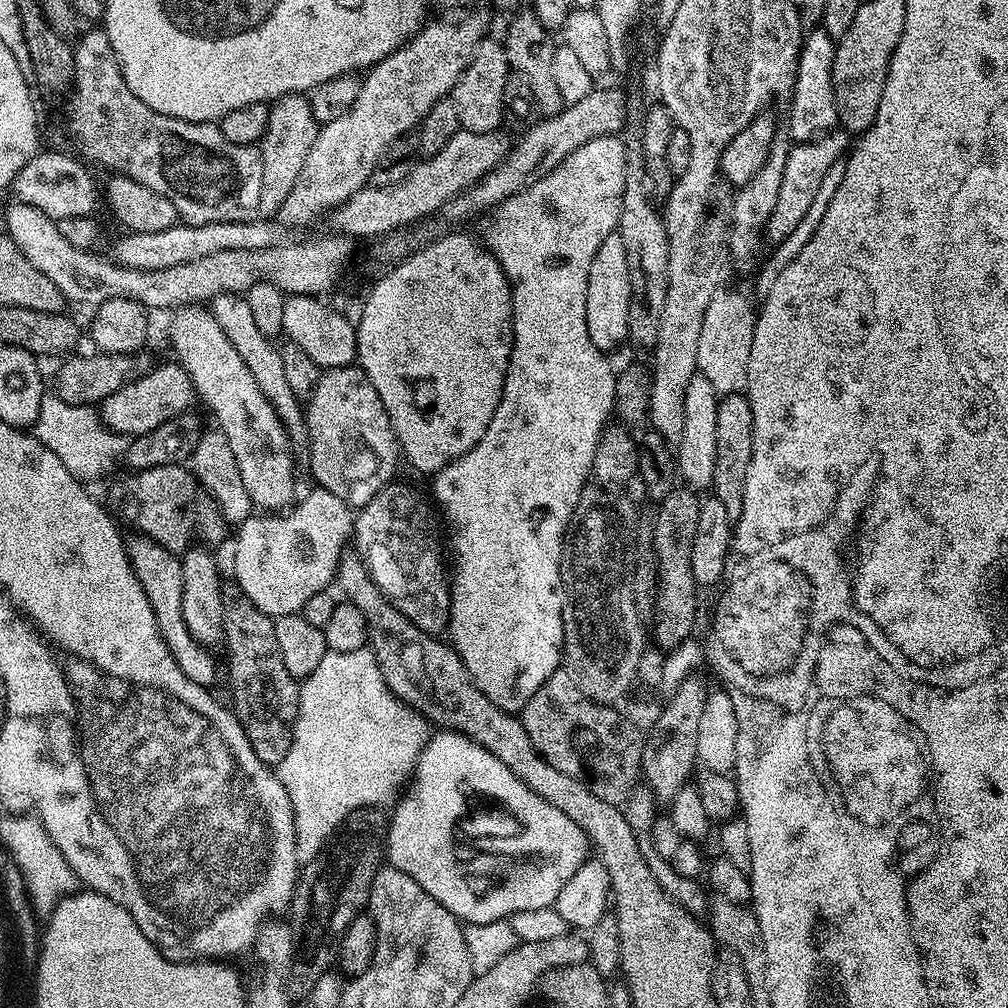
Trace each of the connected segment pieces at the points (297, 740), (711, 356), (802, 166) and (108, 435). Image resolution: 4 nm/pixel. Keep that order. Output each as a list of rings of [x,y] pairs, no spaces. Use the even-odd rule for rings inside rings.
[[[365,646],[349,652],[328,651],[322,658],[322,662],[318,662],[314,674],[310,674],[300,684],[300,705],[298,706],[298,718],[294,726],[294,738],[290,742],[290,751],[286,754],[286,758],[282,758],[282,762],[275,765],[274,768],[276,777],[282,782],[286,794],[290,798],[290,806],[294,810],[297,861],[301,865],[309,864],[314,858],[314,854],[318,854],[318,850],[322,850],[324,843],[336,833],[336,827],[354,810],[385,806],[384,804],[388,803],[388,805],[391,805],[401,795],[402,789],[409,783],[412,773],[416,771],[416,763],[421,750],[426,746],[429,735],[430,724],[429,721],[425,720],[424,715],[405,704],[388,688],[382,670],[376,661],[376,653],[372,651],[371,647]]]
[[[728,286],[718,287],[704,314],[697,356],[697,371],[714,386],[717,395],[737,395],[747,387],[755,325],[756,310],[749,300]]]
[[[843,130],[826,132],[815,140],[801,140],[789,147],[786,170],[782,170],[782,187],[778,189],[778,202],[774,202],[774,214],[770,214],[768,219],[767,239],[769,236],[772,242],[779,242],[786,238],[786,234],[790,234],[790,230],[798,226],[798,222],[802,222],[806,210],[818,195],[818,186],[822,186],[826,170],[830,170],[830,166],[840,160],[849,148],[850,136]]]
[[[45,394],[42,398],[34,435],[47,448],[54,450],[62,466],[66,466],[66,470],[70,470],[70,474],[74,474],[81,482],[96,480],[99,476],[106,475],[116,463],[119,465],[130,443],[129,437],[111,432],[91,407],[62,402],[62,398],[54,394]]]

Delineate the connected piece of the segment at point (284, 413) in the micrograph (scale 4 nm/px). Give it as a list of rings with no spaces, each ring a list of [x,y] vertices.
[[[247,295],[215,296],[210,302],[210,310],[218,324],[222,326],[222,332],[226,334],[226,338],[230,338],[230,342],[234,342],[234,348],[238,350],[238,354],[242,354],[242,360],[250,366],[250,374],[254,374],[254,382],[258,382],[258,386],[262,390],[262,394],[266,394],[270,406],[274,406],[278,418],[284,423],[284,429],[292,438],[293,445],[303,445],[306,433],[301,397],[295,396],[286,382],[280,348],[272,345],[275,343],[269,337],[264,336],[262,330],[258,330],[257,324],[254,323],[254,314],[250,310]]]

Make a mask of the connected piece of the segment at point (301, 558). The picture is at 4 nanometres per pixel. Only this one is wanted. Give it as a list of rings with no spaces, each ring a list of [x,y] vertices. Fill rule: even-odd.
[[[319,486],[313,489],[313,492],[308,492],[305,496],[303,493],[295,507],[287,514],[247,516],[237,531],[240,533],[236,536],[236,549],[232,552],[235,583],[239,584],[250,598],[250,602],[258,606],[258,610],[273,618],[297,615],[313,594],[325,591],[329,587],[328,583],[331,585],[335,581],[336,570],[340,567],[340,561],[346,552],[344,543],[347,540],[349,543],[354,536],[354,512],[350,505],[342,502],[338,494],[330,494],[330,490]]]

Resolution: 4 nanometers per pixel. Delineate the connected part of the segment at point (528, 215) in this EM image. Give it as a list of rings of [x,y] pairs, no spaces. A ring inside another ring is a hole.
[[[605,134],[593,140],[587,140],[574,154],[570,154],[554,170],[550,170],[540,180],[527,184],[522,191],[506,198],[501,204],[487,213],[488,221],[484,224],[482,243],[492,257],[502,266],[512,285],[512,349],[510,362],[506,370],[506,378],[502,386],[502,398],[498,402],[498,410],[494,410],[494,418],[490,418],[490,426],[486,426],[486,434],[466,454],[451,460],[445,468],[435,473],[431,495],[436,495],[435,503],[439,511],[452,523],[456,533],[452,536],[452,552],[456,555],[456,573],[450,576],[452,605],[448,615],[447,635],[455,648],[460,661],[472,675],[472,681],[504,712],[519,713],[524,703],[530,699],[561,667],[564,650],[564,594],[560,587],[560,549],[564,546],[564,538],[568,523],[572,520],[574,510],[578,506],[578,498],[589,483],[592,476],[592,463],[596,447],[600,441],[600,433],[604,431],[613,415],[616,406],[617,369],[612,369],[609,357],[594,342],[590,342],[590,330],[586,330],[586,286],[590,278],[590,262],[594,262],[594,254],[598,254],[598,246],[606,242],[606,238],[617,231],[622,210],[622,192],[626,186],[626,158],[628,150],[625,141],[616,134]]]

